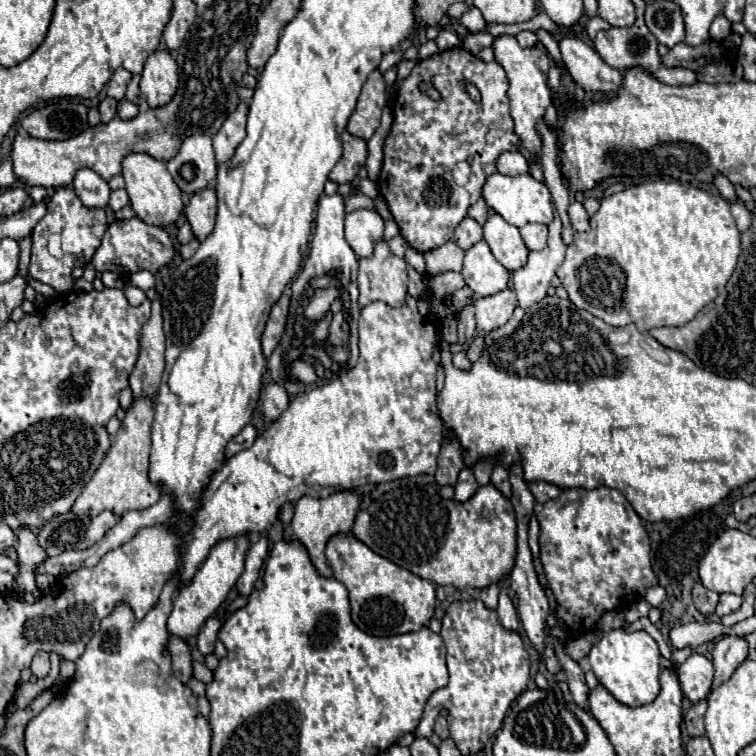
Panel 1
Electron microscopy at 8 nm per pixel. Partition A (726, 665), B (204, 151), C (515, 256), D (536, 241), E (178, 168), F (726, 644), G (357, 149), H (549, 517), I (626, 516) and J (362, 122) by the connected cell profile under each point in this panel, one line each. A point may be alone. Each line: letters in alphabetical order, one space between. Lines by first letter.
A F
B E
C
D
G
H I
J

